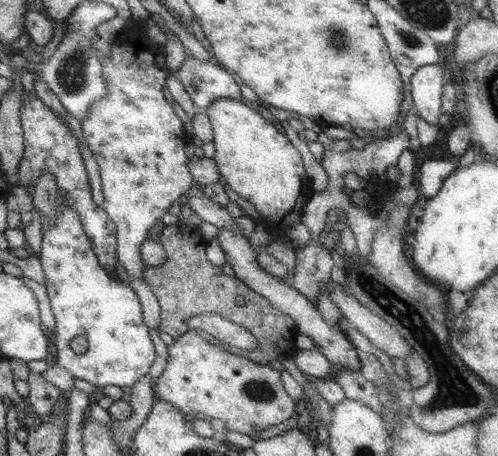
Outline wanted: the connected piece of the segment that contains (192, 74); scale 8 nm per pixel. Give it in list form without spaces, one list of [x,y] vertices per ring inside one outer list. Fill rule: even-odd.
[[[194,56],[185,58],[174,76],[184,85],[198,111],[205,111],[220,98],[246,101],[244,96],[240,96],[240,86],[234,82],[234,78],[210,61]]]

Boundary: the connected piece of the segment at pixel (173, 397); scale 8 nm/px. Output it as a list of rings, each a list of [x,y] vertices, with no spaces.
[[[195,329],[186,331],[167,346],[166,368],[156,379],[158,398],[174,404],[188,417],[218,419],[228,431],[256,437],[270,426],[286,422],[294,412],[294,400],[284,392],[276,365],[254,364],[203,339]]]

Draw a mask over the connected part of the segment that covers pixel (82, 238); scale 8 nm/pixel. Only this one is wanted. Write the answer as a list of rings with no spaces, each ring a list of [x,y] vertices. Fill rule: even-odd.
[[[58,196],[58,212],[55,214],[55,224],[44,229],[43,241],[40,249],[40,262],[46,274],[46,290],[50,298],[52,312],[55,316],[56,328],[54,335],[54,362],[65,368],[75,379],[86,380],[101,389],[105,386],[133,387],[144,374],[148,374],[156,352],[150,340],[147,324],[142,322],[140,298],[132,286],[124,284],[114,278],[100,263],[94,253],[93,243],[86,234],[81,222],[81,216],[74,207],[64,203],[64,197]],[[75,336],[82,336],[88,342],[88,350],[83,354],[76,354],[70,348],[70,340]]]

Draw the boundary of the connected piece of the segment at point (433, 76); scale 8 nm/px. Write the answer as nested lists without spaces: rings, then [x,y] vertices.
[[[439,65],[418,68],[412,76],[410,90],[418,116],[428,124],[437,124],[442,114],[440,98],[444,86],[444,70]]]

